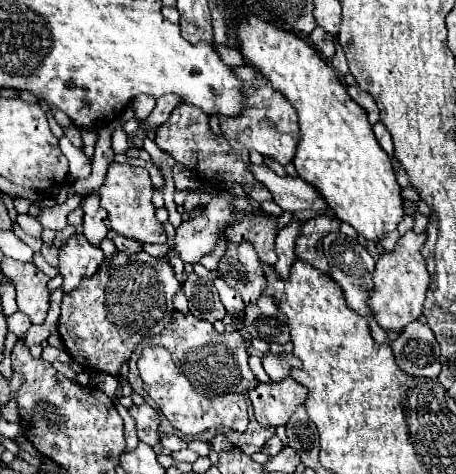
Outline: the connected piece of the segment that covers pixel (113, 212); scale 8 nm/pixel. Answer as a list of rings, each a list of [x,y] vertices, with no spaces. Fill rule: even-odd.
[[[110,163],[104,185],[100,187],[100,205],[108,211],[110,227],[124,237],[134,237],[140,243],[166,243],[164,225],[156,219],[156,209],[152,205],[152,183],[150,175],[142,167],[132,167],[128,163]]]

